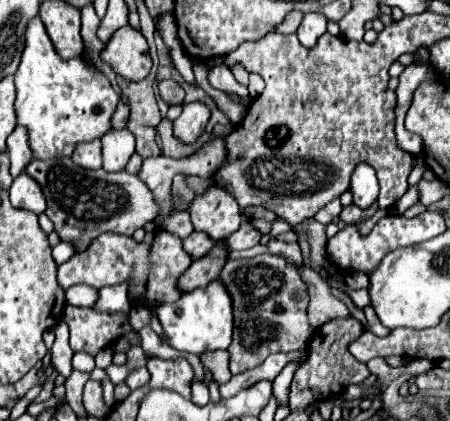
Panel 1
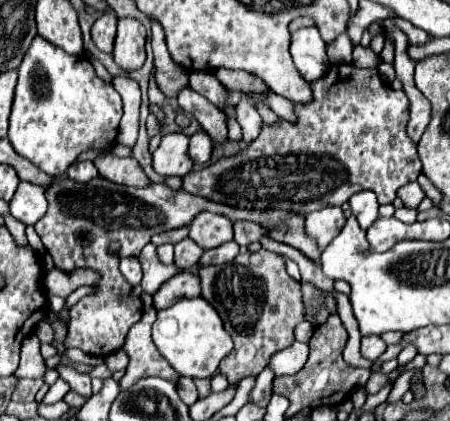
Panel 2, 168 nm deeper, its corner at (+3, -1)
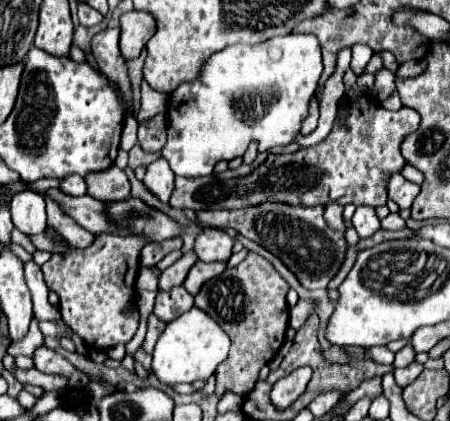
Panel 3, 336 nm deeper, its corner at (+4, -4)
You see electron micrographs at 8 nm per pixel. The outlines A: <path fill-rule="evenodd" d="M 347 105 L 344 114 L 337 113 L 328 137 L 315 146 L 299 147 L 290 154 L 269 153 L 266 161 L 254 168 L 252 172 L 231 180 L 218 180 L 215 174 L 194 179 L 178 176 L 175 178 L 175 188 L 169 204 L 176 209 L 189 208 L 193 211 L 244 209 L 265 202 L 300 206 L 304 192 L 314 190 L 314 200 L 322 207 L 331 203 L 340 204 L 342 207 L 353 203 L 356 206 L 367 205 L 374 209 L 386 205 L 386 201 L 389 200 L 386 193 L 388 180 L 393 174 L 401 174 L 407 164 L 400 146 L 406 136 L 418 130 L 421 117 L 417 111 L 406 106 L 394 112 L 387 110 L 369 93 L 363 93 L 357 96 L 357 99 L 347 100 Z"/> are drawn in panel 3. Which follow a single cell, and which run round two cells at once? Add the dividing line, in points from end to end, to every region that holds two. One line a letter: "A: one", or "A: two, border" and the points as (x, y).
A: one

